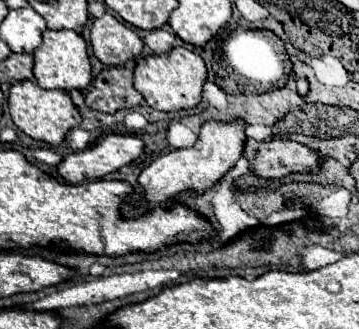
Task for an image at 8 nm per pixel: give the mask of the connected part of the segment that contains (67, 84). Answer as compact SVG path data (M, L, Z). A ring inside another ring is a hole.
M45 30L43 44L33 52L33 76L35 82L47 90L85 90L91 82L91 64L85 40L75 30Z

